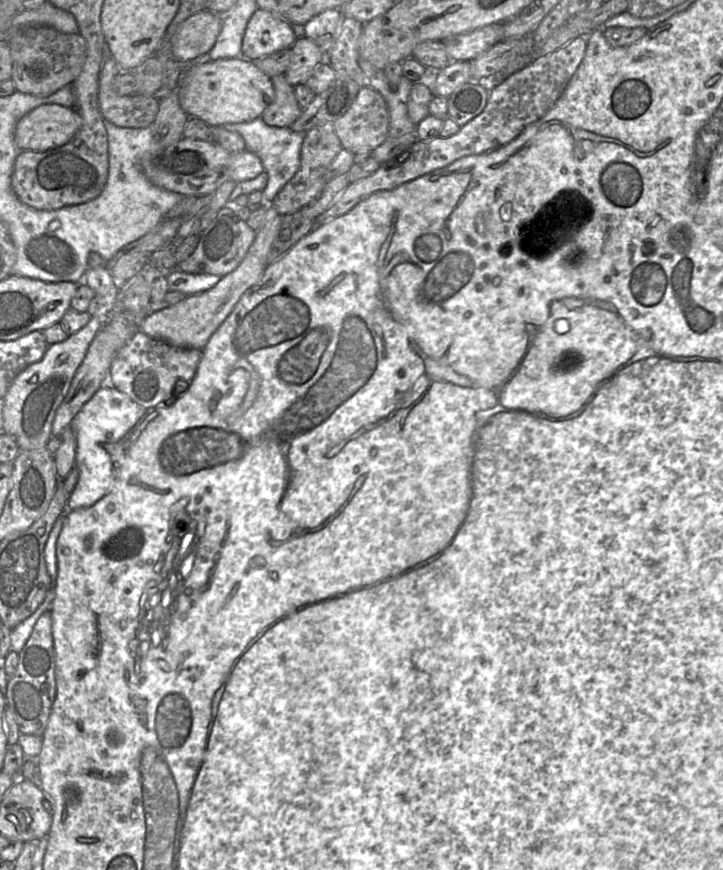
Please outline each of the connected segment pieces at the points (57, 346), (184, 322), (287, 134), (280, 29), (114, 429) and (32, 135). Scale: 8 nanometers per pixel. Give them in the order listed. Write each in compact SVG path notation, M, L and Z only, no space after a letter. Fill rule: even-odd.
M105 266L89 267L85 272L83 282L102 297L97 315L91 316L87 325L69 335L66 340L49 345L40 361L30 364L15 377L4 396L4 432L15 437L19 453L46 446L52 436L52 423L56 411L67 395L76 371L83 362L95 336L113 314L119 290L112 280L111 271Z
M272 205L267 206L265 224L239 266L223 276L212 289L187 296L177 304L149 314L141 324L141 331L148 336L165 341L179 348L203 349L212 334L230 315L243 294L262 277L272 245L278 235L282 216Z
M262 117L245 123L230 123L221 125L224 130L240 134L245 140L246 149L256 154L268 175L264 188L264 204L271 204L276 195L290 181L300 168L301 147L306 132L295 132L290 127L274 127L267 125Z
M257 9L250 18L242 41L242 55L259 60L278 51L291 48L297 37L292 24L274 13Z
M108 381L76 414L69 426L77 439L75 467L79 471L79 478L67 502L69 510L90 507L110 492L114 484L114 467L107 445L123 438L146 411Z
M41 104L17 122L14 141L21 151L47 151L68 143L81 124L75 108Z

